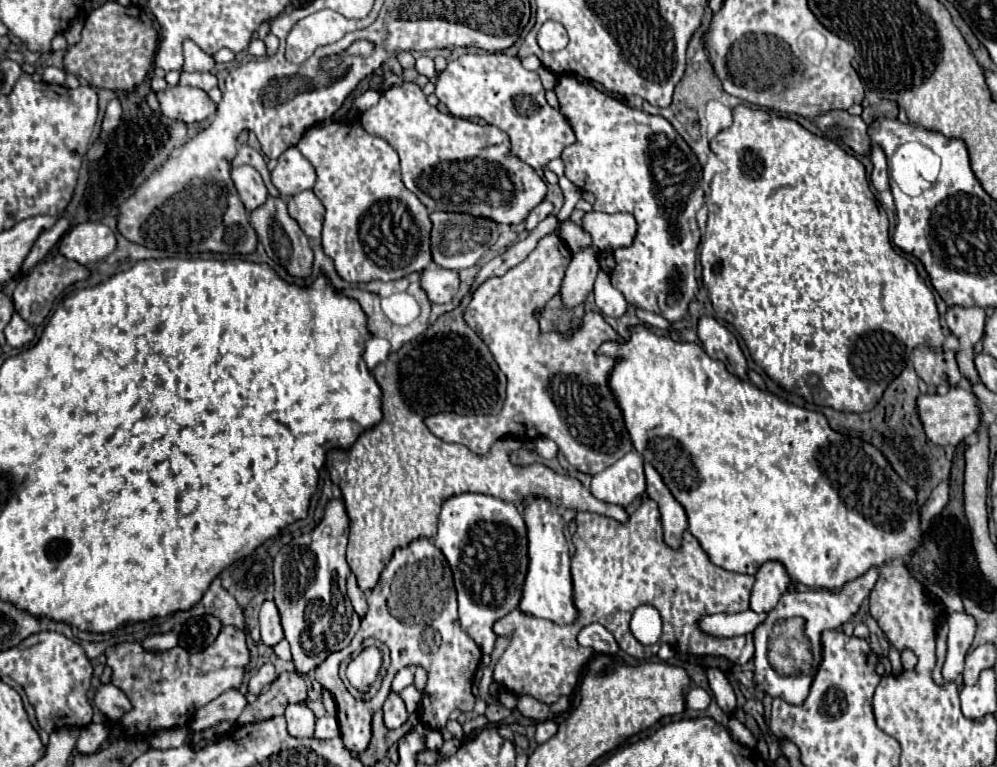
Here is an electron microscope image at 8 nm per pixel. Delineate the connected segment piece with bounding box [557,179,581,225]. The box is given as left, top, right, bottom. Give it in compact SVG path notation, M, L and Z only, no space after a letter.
M559 179L559 185L561 185L563 195L565 195L565 205L563 205L563 209L557 213L557 219L559 219L559 223L563 225L563 223L569 219L575 203L581 199L581 195L579 195L579 191L577 191L567 179Z

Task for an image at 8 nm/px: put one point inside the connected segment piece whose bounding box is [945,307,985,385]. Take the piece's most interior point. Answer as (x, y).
(967, 325)

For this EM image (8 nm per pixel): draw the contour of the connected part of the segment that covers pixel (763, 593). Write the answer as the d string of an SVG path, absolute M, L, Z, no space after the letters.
M767 561L759 567L755 575L755 585L751 591L751 611L761 613L761 611L771 611L783 593L791 589L793 581L779 561Z

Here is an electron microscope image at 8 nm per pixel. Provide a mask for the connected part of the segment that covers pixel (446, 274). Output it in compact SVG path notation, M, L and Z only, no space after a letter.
M427 267L419 275L421 275L419 285L427 293L431 303L447 303L457 293L457 287L459 287L457 271L449 271L441 267Z

